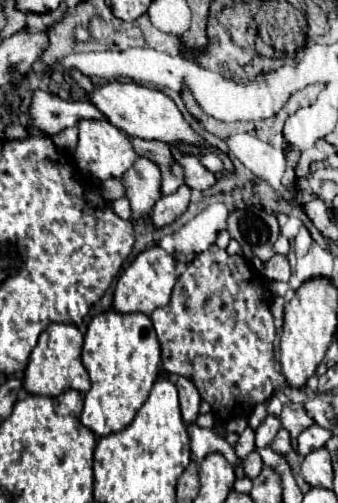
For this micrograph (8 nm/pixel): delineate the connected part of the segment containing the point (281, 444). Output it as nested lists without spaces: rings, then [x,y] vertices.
[[[280,428],[278,434],[276,434],[276,438],[274,438],[274,442],[272,442],[270,446],[272,446],[278,454],[288,454],[288,452],[292,450],[292,444],[290,444],[290,432],[284,430],[284,428]]]

